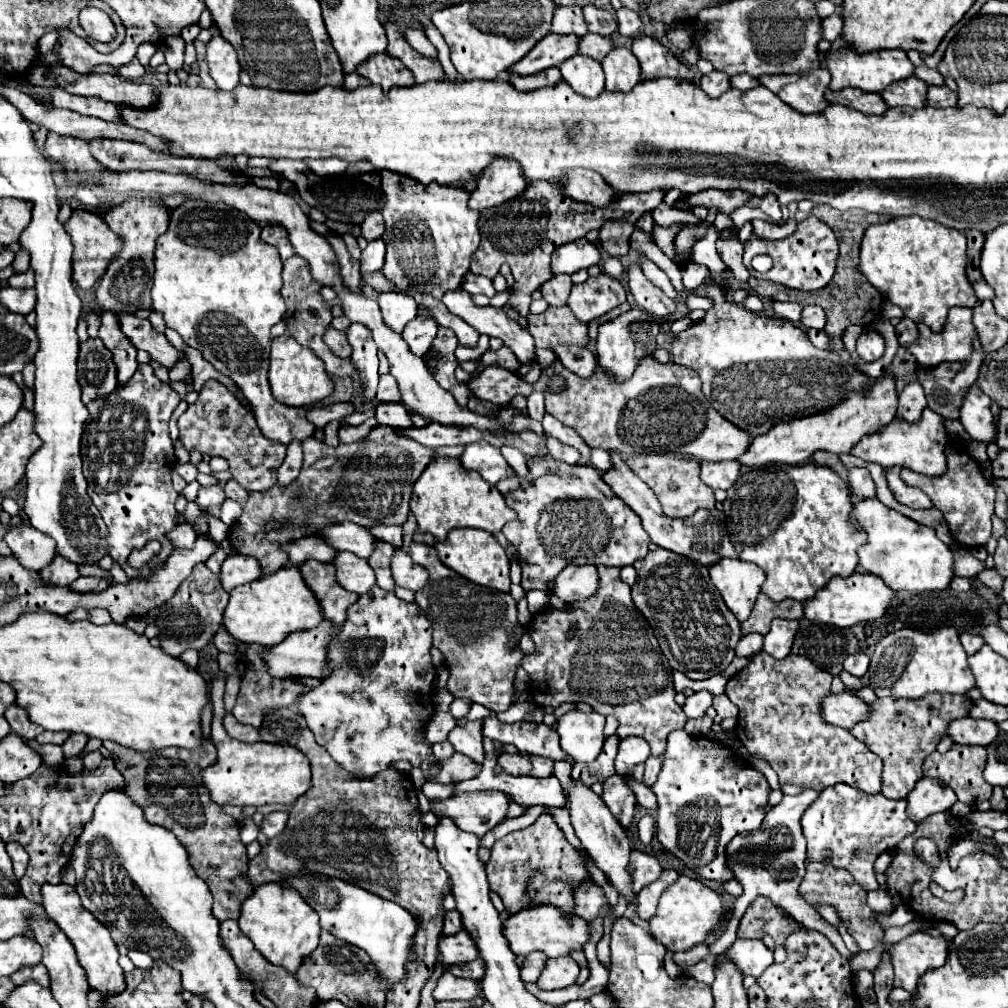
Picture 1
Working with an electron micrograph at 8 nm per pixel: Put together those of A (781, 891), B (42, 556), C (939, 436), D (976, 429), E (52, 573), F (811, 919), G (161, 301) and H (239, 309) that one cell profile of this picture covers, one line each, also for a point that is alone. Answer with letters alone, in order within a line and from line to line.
A F
B
C
D
E
G H

